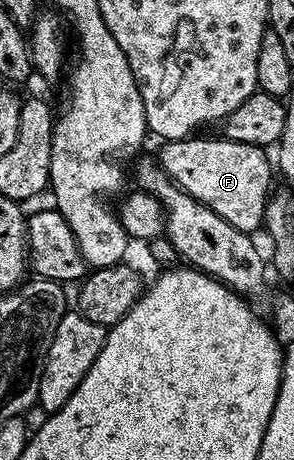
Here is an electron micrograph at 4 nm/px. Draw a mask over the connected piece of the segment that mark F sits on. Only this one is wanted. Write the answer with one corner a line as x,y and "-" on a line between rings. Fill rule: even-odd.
185,137
174,139
163,144
158,162
163,167
169,179
181,187
190,197
204,203
212,212
221,219
234,225
240,231
255,232
255,227
260,227
265,222
265,204
270,198
268,182
272,179
272,171
268,168
268,159
265,148
246,145
238,141
230,141
223,137
217,139
196,139
197,137

